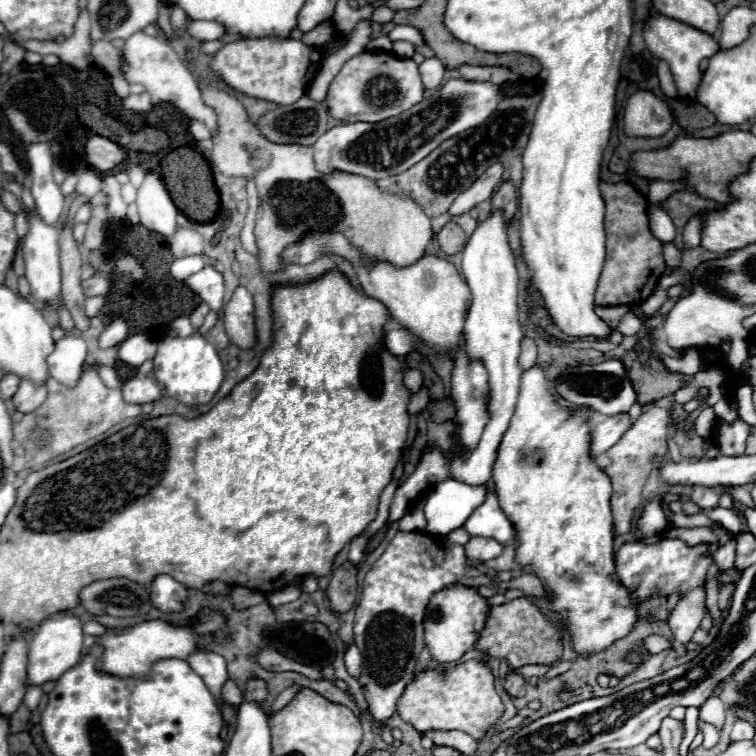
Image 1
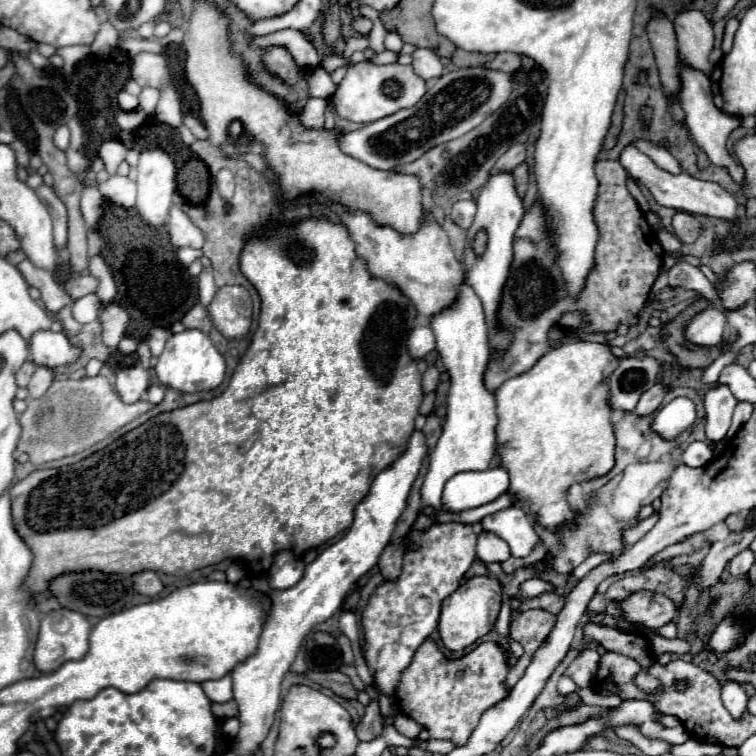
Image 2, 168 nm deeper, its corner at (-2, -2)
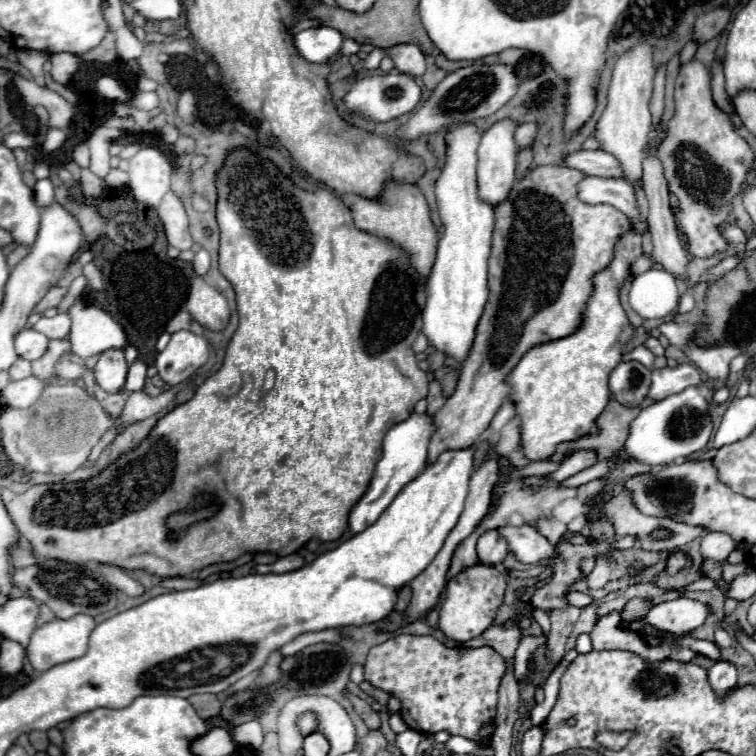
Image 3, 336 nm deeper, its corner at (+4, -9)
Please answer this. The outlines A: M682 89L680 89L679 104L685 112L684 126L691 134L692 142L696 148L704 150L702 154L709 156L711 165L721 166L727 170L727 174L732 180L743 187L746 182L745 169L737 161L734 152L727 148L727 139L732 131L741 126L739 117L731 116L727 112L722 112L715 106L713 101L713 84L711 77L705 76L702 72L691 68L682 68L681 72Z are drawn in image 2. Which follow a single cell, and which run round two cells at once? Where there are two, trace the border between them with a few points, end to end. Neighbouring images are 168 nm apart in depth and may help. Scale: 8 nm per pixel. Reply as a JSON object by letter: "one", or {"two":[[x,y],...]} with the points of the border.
{"A":"one"}

